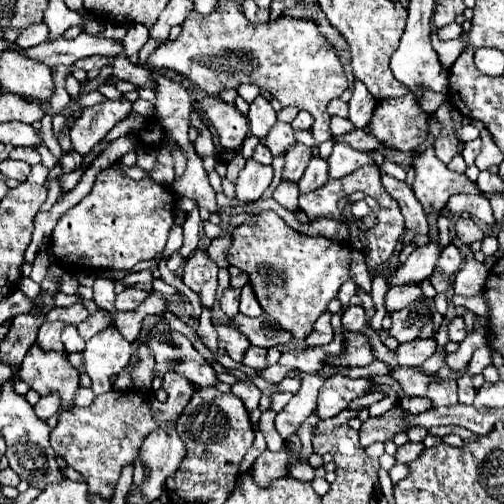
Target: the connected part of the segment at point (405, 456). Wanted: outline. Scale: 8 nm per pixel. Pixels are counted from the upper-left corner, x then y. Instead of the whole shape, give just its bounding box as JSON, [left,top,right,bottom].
[396,441,424,463]

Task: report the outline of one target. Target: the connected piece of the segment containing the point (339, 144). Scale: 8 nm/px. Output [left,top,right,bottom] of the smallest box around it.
[328,141,374,179]

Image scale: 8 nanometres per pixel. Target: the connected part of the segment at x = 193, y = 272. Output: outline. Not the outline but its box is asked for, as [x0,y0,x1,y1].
[184,249,220,307]

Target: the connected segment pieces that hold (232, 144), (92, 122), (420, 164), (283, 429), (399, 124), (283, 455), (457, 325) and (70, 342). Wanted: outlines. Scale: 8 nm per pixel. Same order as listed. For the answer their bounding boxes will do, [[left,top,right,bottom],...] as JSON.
[[198,95,248,151],[70,99,132,155],[412,147,484,213],[275,374,325,439],[370,93,428,151],[252,449,288,487],[448,317,466,343],[62,325,84,353]]

